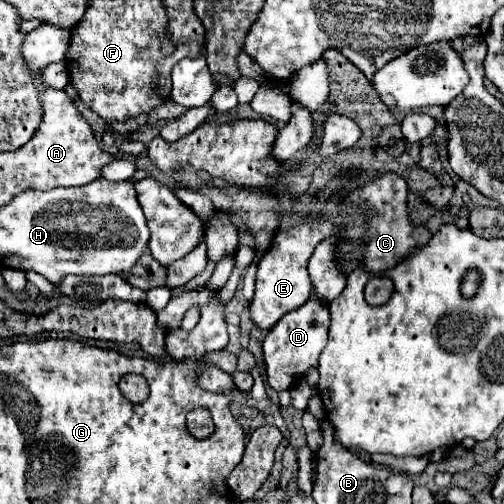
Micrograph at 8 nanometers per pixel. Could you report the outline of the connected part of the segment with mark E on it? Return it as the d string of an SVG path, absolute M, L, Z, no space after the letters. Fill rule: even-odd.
M284 215L282 217L282 231L274 237L272 249L262 257L258 265L258 275L256 275L256 295L250 303L250 319L254 325L260 329L268 331L272 329L286 313L302 307L310 295L312 287L308 287L308 259L314 253L314 247L324 241L326 237L336 235L338 227L330 225L328 221L316 221L316 219L304 219L296 215Z

